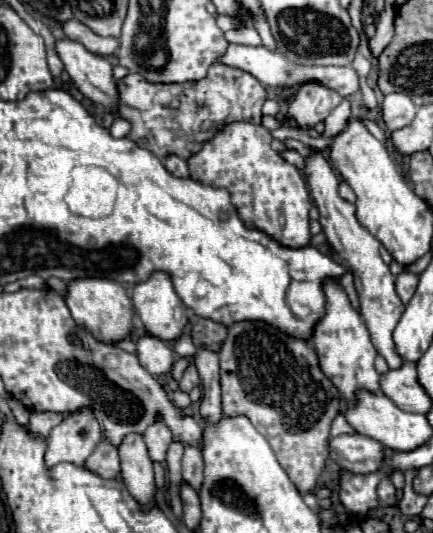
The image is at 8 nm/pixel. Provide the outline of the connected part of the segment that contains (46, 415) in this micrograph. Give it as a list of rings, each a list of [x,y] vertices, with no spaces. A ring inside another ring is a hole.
[[[36,412],[32,418],[34,418],[34,422],[30,424],[32,430],[34,430],[34,432],[38,430],[38,434],[48,436],[50,430],[62,422],[64,414],[62,414],[62,412],[54,412],[54,414],[52,414],[52,412]]]

